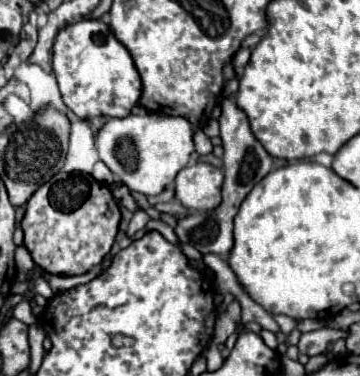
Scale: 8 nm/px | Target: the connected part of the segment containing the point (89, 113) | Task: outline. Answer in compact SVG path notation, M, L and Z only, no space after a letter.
M83 19L63 27L52 47L52 59L61 97L79 119L95 119L101 115L127 117L137 105L141 77L127 49L115 41L109 25L103 21Z

